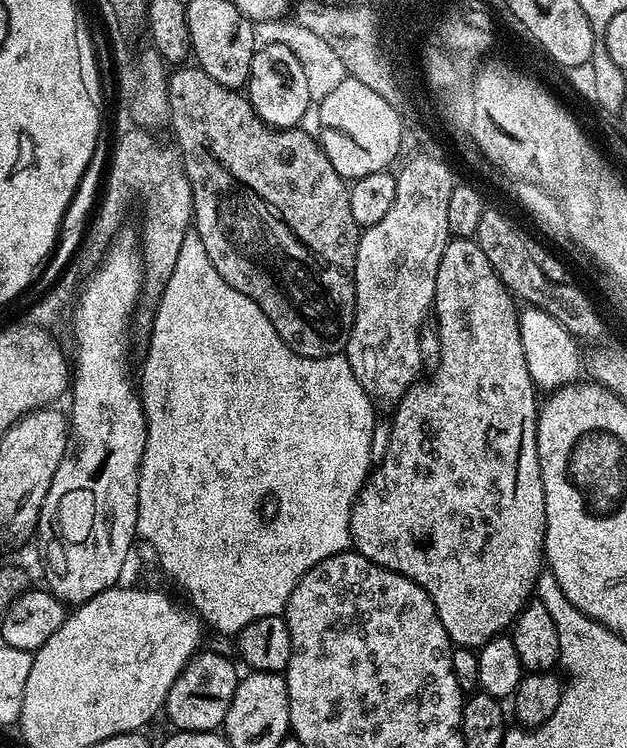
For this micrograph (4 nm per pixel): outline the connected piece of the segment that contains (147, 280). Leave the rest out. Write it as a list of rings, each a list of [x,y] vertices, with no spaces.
[[[132,126],[129,129],[129,132],[124,132],[117,138],[116,146],[114,142],[111,149],[102,199],[86,236],[86,248],[97,254],[103,253],[113,237],[119,233],[116,231],[124,220],[124,211],[131,206],[136,192],[143,190],[147,180],[156,180],[156,185],[152,188],[152,197],[144,208],[144,229],[140,232],[140,238],[138,237],[138,248],[142,253],[142,300],[145,305],[148,303],[148,308],[141,307],[137,311],[134,324],[139,331],[141,328],[144,334],[148,334],[152,330],[152,319],[156,316],[155,307],[152,306],[158,303],[166,290],[170,274],[174,274],[174,262],[178,262],[178,250],[182,250],[182,238],[186,238],[193,223],[192,191],[184,162],[179,151],[171,143],[163,144],[152,133],[155,131],[147,127]]]

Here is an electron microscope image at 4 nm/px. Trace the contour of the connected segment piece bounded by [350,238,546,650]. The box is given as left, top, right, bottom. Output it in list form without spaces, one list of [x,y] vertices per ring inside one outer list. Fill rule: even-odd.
[[[449,239],[446,250],[442,250],[442,262],[438,262],[438,278],[436,279],[436,303],[434,305],[434,320],[436,316],[436,332],[440,335],[440,369],[429,380],[417,379],[408,387],[408,392],[394,406],[396,412],[390,416],[392,433],[389,449],[380,464],[371,469],[360,497],[350,514],[350,530],[352,531],[351,547],[370,558],[378,566],[386,570],[394,570],[406,578],[410,578],[418,586],[430,594],[434,602],[434,610],[438,610],[438,618],[451,638],[453,645],[479,650],[486,642],[507,633],[516,623],[516,615],[523,610],[525,604],[533,599],[536,590],[536,579],[545,567],[544,558],[544,527],[546,526],[546,510],[544,509],[544,488],[532,490],[514,490],[514,472],[508,464],[508,458],[516,458],[520,424],[524,416],[524,408],[528,404],[526,398],[538,398],[538,389],[533,384],[526,370],[526,358],[522,354],[522,338],[518,327],[517,309],[512,309],[514,297],[506,285],[492,271],[486,254],[478,247],[475,239]],[[494,458],[506,458],[500,468],[494,468],[492,478],[492,462]]]

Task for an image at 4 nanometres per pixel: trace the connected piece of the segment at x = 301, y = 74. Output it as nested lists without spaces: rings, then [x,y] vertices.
[[[260,44],[250,58],[250,74],[246,85],[248,101],[252,103],[258,118],[263,124],[269,124],[271,128],[294,128],[299,125],[300,119],[306,112],[309,103],[313,101],[310,96],[309,84],[306,83],[305,71],[301,63],[294,56],[288,46],[280,44]]]

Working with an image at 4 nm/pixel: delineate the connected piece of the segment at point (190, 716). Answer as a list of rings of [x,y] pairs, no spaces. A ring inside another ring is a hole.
[[[197,651],[188,661],[188,665],[174,678],[174,686],[170,686],[170,694],[162,709],[163,715],[173,729],[181,732],[215,732],[223,725],[226,710],[230,710],[230,702],[234,698],[234,690],[238,686],[241,673],[224,656],[216,652]]]

